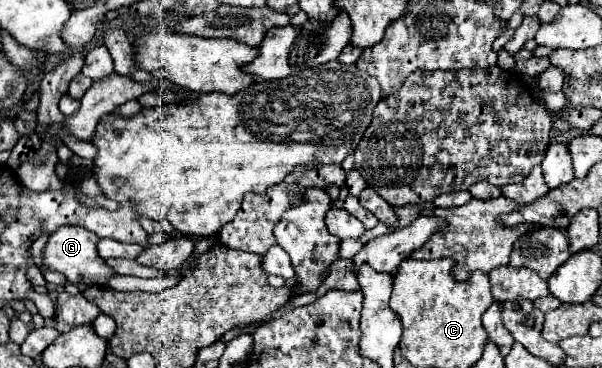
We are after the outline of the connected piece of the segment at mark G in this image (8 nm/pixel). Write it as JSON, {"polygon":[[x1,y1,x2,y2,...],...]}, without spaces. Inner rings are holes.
{"polygon":[[62,225,56,233,48,237,48,243,42,251,42,269,58,271,62,273,70,283,78,285,104,285,114,271,104,263,102,257,96,253,96,241,98,237,86,231,84,227,78,225]]}

